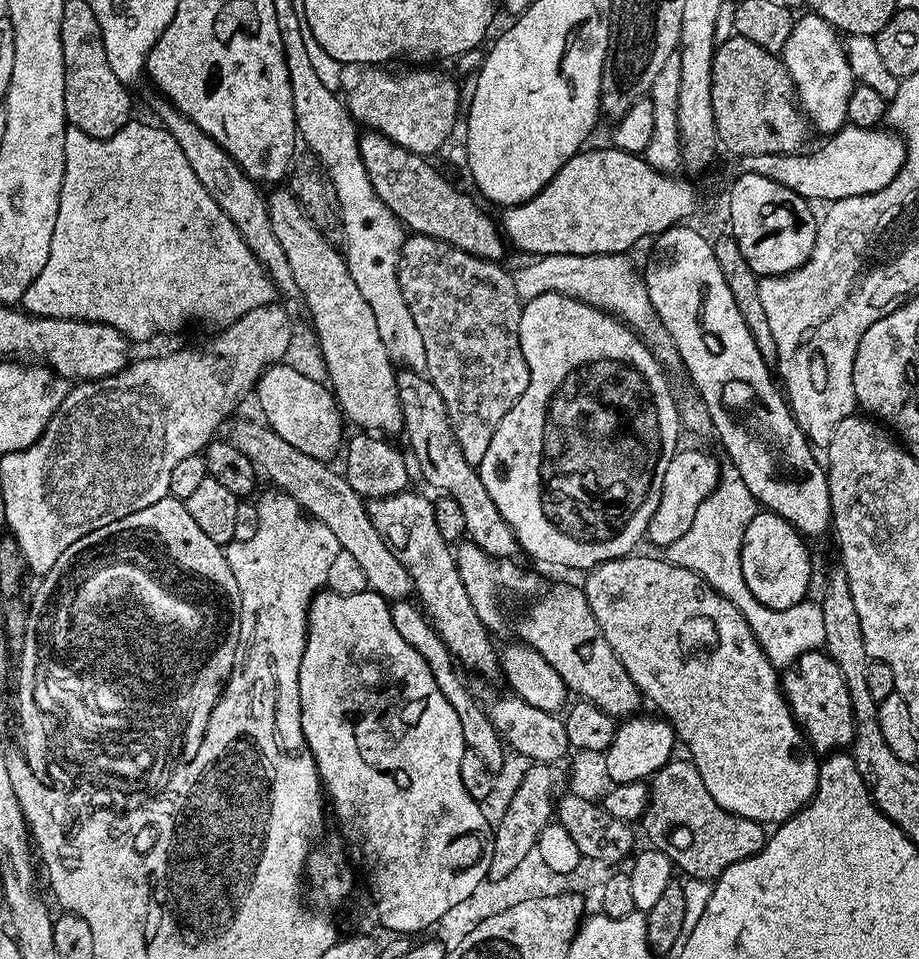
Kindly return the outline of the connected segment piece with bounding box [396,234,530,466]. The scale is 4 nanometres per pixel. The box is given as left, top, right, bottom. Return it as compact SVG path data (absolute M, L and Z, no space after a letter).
M412 234L407 237L400 251L400 269L397 270L398 282L402 290L402 298L408 303L408 309L412 315L412 321L418 326L418 334L422 334L422 346L426 358L426 376L437 387L439 394L446 404L446 411L449 414L449 424L453 428L453 437L458 438L458 446L462 446L462 454L466 462L479 466L482 458L486 458L486 450L490 446L490 438L494 438L494 430L498 430L498 422L512 409L526 394L526 386L530 382L530 370L526 366L526 358L522 354L520 345L520 310L522 301L516 292L512 281L513 273L504 269L503 263L495 260L483 260L474 254L468 254L466 250L460 250L458 246L442 242L438 238Z

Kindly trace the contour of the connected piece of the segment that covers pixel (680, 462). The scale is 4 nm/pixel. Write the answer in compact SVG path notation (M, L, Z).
M696 448L678 450L674 458L670 458L670 466L666 466L666 478L662 478L662 498L658 502L658 510L654 510L654 518L650 518L650 526L646 533L647 543L657 544L660 550L667 550L686 530L690 530L690 522L694 522L694 514L698 514L698 506L711 494L720 483L721 465L708 452L699 452Z

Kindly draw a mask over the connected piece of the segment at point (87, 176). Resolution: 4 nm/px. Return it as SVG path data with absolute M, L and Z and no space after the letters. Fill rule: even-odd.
M139 118L129 120L126 127L118 130L105 140L94 138L74 127L66 129L66 166L62 178L62 194L58 202L58 219L54 221L54 234L50 238L50 258L46 258L46 266L42 266L42 274L34 278L32 285L26 290L22 301L23 311L33 317L53 316L59 320L89 320L91 324L114 326L129 341L148 340L159 332L172 332L187 322L188 316L201 316L204 320L213 320L216 326L223 326L242 318L250 310L263 304L271 304L277 299L278 289L264 264L252 252L252 248L240 237L234 222L210 198L206 186L198 182L194 170L190 170L190 162L186 162L186 154L182 154L182 146L174 142L174 138L159 123L143 124Z

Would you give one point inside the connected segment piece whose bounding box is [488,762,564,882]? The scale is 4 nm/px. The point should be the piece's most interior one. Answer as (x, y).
(532, 807)

